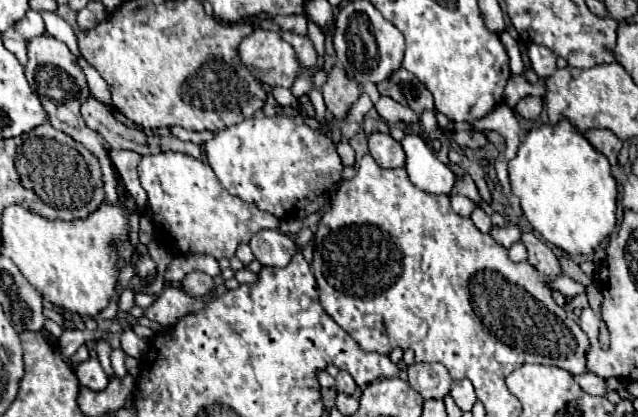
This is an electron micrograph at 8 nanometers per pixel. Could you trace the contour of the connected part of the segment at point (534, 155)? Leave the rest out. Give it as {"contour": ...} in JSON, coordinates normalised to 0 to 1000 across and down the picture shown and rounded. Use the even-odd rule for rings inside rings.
{"contour":[[[881,288],[871,302],[853,297],[828,317],[824,336],[812,355],[812,369],[796,388],[796,422],[803,460],[812,470],[815,499],[834,547],[846,556],[853,576],[881,595],[893,614],[928,609],[966,542],[969,446],[956,417],[956,393],[890,288]]]}

